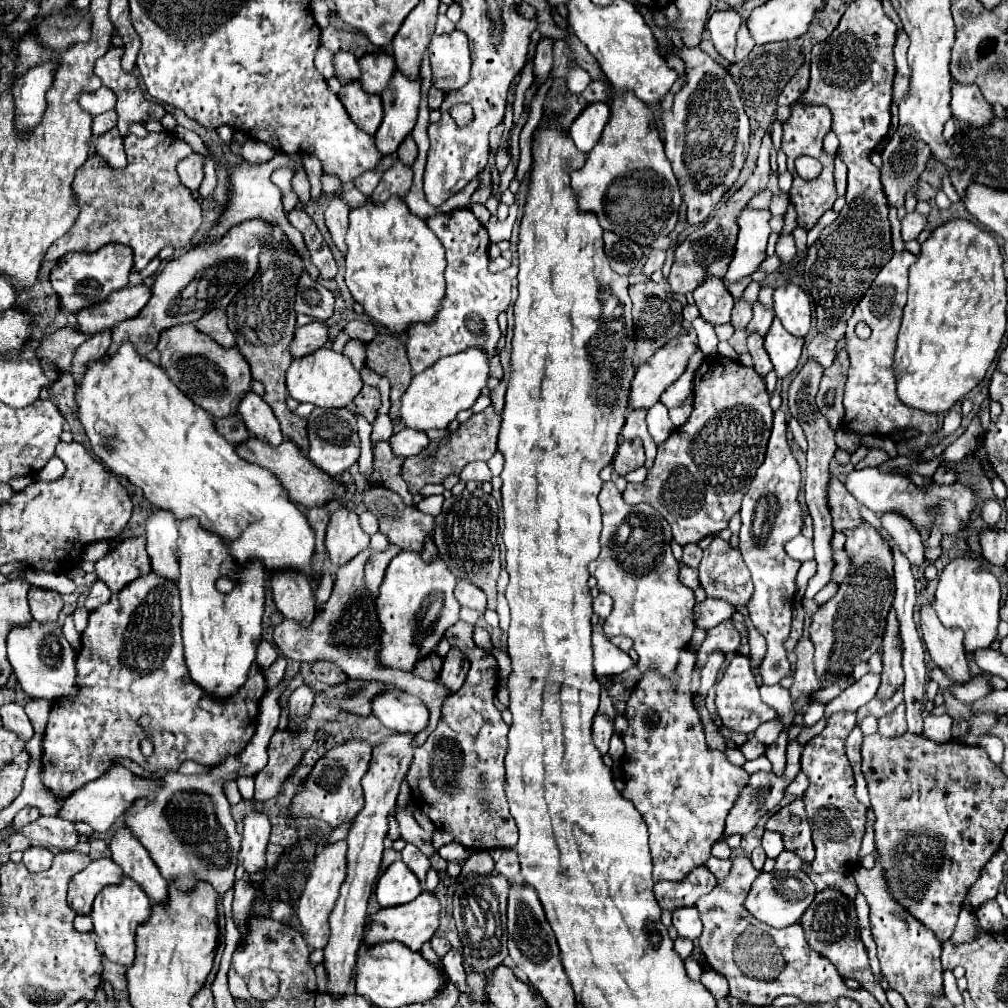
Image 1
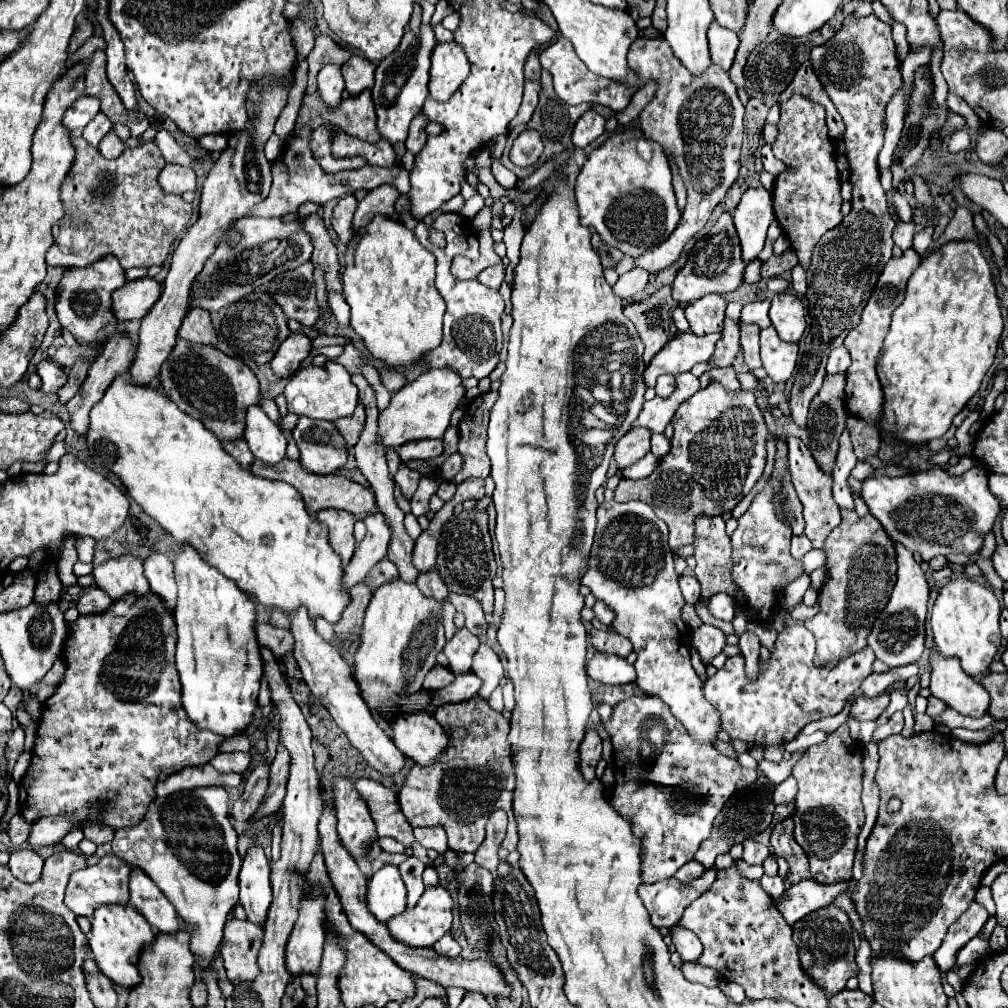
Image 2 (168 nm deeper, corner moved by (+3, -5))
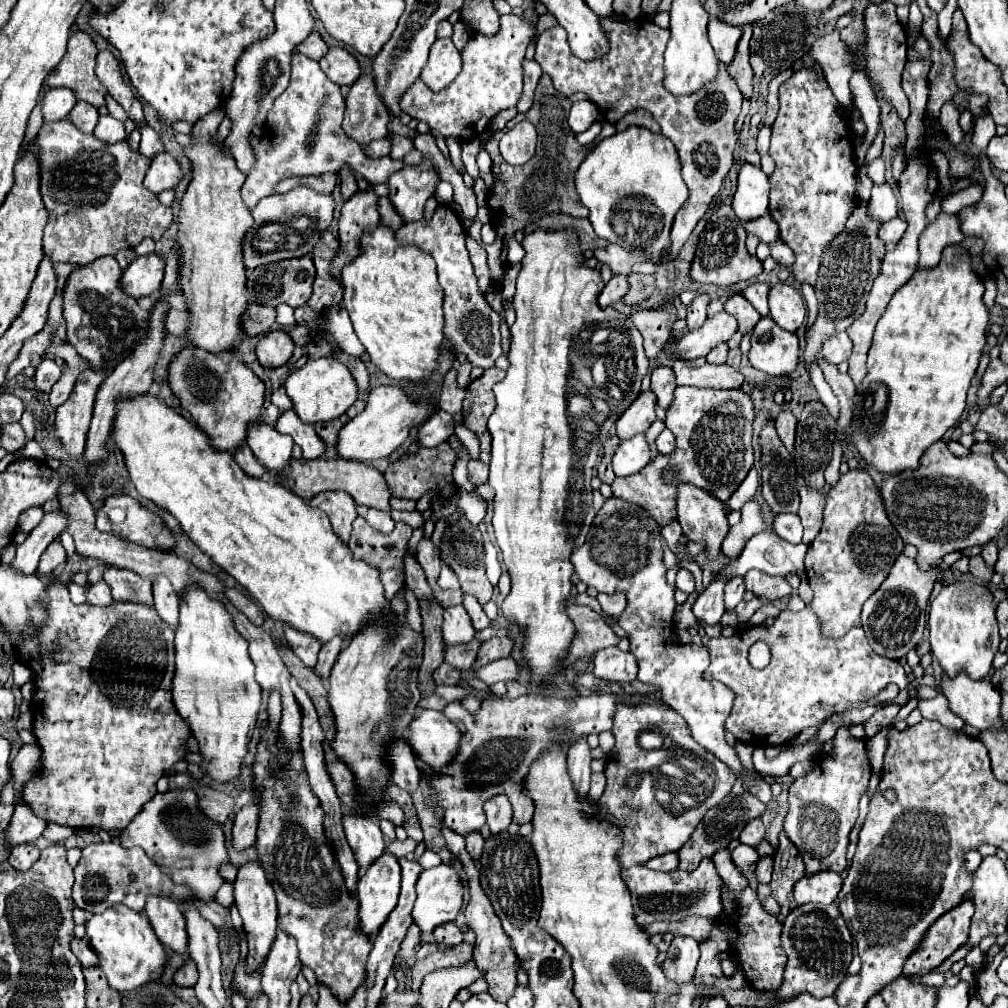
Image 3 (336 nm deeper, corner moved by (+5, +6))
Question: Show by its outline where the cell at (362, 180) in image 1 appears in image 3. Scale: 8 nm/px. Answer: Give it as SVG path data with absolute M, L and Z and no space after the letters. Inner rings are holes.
M295 53L291 63L291 83L269 111L263 139L253 149L257 155L257 167L253 167L241 187L245 205L253 209L259 199L273 195L275 185L287 177L339 173L343 167L349 167L353 173L365 177L371 185L387 183L387 179L403 167L403 161L391 157L369 159L361 145L343 133L343 111L345 101L339 85L321 71L319 61Z

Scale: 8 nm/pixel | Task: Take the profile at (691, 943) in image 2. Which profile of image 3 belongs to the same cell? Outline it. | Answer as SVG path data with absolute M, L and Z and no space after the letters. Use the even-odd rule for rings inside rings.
M677 935L673 937L667 949L667 959L663 961L663 967L669 979L673 979L675 983L687 983L693 979L697 959L699 959L699 943L693 937Z

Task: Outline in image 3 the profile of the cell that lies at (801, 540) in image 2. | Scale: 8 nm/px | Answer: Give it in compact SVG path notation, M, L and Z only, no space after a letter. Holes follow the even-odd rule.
M791 513L777 515L775 523L773 523L773 531L789 543L801 543L803 527L801 527L801 521L797 515L791 515Z

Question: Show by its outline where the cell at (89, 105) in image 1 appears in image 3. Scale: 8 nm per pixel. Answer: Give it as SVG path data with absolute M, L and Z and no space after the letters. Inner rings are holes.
M67 87L51 89L43 99L45 121L61 121L61 119L69 117L75 103L77 103L77 95L73 89L67 89Z

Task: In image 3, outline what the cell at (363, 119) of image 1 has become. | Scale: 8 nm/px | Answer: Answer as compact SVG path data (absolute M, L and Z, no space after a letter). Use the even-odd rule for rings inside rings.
M361 75L353 85L345 99L345 119L343 119L343 131L357 141L359 145L367 145L375 139L383 139L389 129L389 111L381 103L373 75Z

